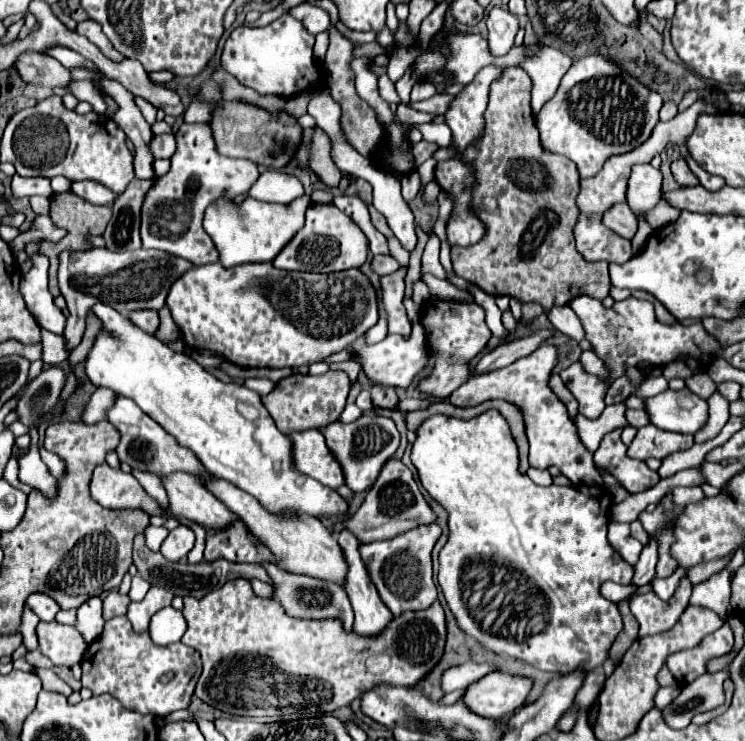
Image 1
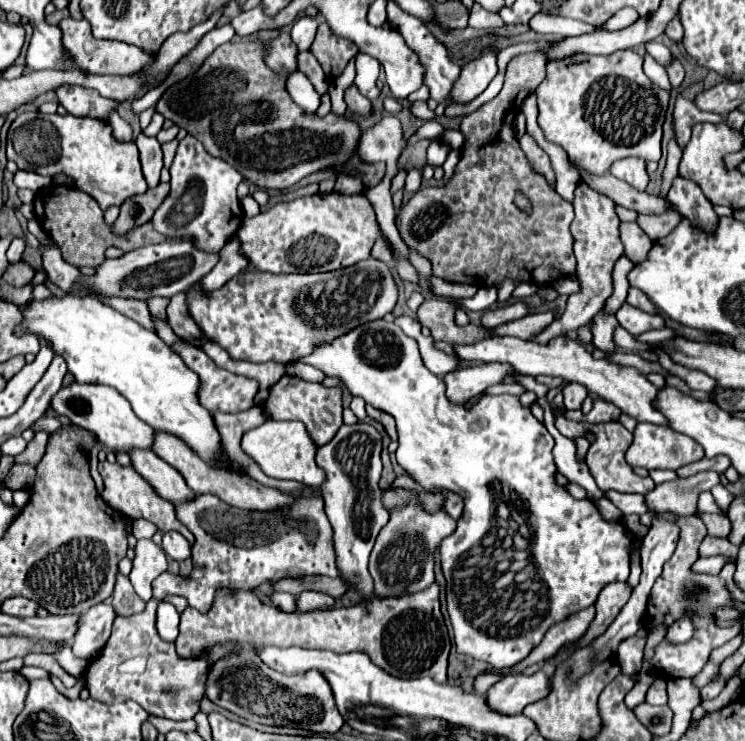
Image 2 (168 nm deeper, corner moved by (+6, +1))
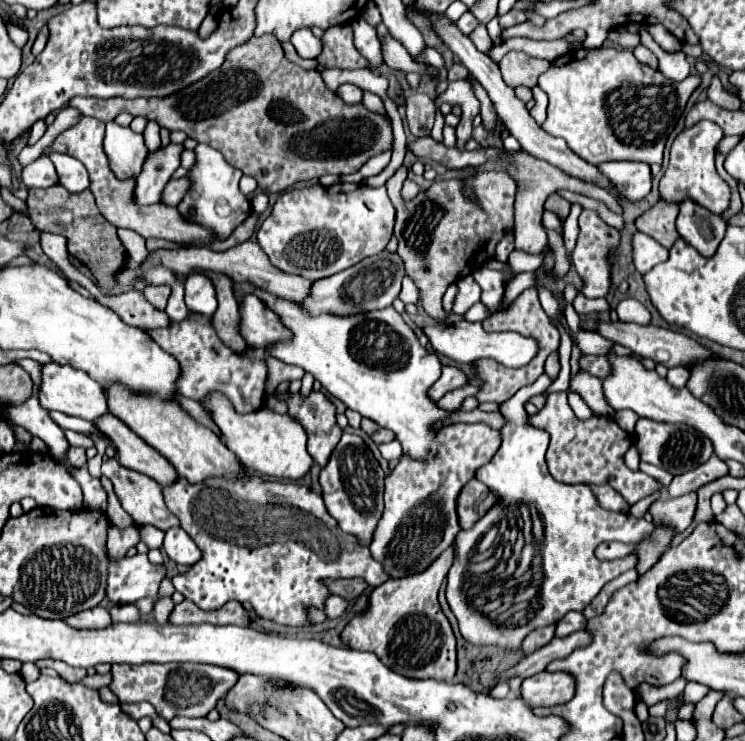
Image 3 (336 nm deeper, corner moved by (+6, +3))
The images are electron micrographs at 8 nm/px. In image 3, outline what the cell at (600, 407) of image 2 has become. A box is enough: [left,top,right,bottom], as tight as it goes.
[569,370,615,416]

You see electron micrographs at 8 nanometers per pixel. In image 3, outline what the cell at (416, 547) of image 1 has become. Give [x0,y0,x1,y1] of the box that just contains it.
[369,422,501,578]

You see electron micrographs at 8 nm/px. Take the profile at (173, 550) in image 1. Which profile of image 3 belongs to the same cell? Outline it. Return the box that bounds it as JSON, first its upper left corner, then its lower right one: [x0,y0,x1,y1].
[163,526,201,566]

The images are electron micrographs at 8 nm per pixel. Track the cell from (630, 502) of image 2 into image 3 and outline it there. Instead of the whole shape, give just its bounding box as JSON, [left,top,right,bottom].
[649,492,697,532]

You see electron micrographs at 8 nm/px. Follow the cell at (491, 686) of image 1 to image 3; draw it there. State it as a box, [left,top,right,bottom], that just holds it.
[523,672,575,706]

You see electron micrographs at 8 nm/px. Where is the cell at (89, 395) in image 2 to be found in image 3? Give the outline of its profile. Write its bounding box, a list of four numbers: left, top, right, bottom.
[39,362,109,420]

